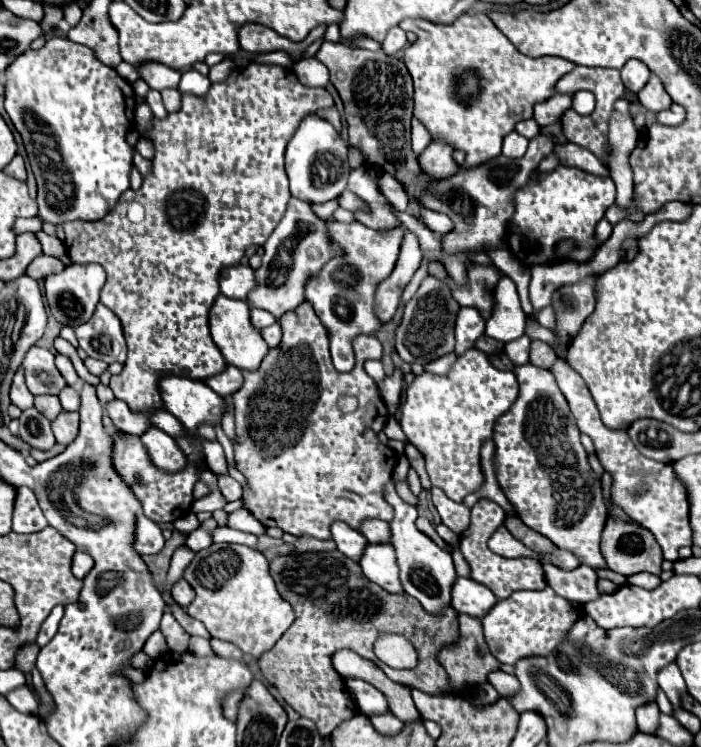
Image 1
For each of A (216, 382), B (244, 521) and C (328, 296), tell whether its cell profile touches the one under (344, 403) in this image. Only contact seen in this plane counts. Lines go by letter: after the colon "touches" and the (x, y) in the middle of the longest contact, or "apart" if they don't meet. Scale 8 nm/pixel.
A: touches (240, 386)
B: touches (255, 517)
C: touches (328, 340)

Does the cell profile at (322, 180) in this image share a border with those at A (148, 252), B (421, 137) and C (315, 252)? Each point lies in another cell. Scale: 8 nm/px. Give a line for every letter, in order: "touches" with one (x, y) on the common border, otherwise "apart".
A: touches (285, 151)
B: apart
C: touches (302, 200)

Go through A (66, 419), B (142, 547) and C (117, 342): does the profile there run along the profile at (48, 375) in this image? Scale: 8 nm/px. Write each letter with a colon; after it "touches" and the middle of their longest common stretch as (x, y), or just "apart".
A: apart
B: apart
C: apart

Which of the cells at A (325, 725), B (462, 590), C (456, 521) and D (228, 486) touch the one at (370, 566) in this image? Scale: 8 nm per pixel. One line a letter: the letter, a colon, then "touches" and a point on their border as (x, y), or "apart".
A: touches (375, 583)
B: apart
C: apart
D: apart

